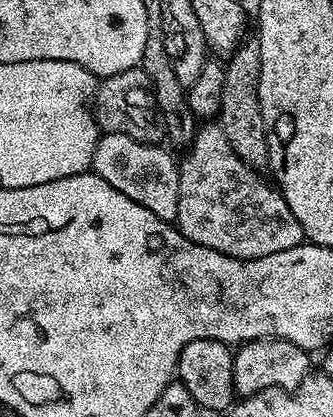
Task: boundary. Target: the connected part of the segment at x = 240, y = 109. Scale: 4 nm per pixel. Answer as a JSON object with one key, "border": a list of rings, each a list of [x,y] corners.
{"border":[[[245,39],[228,58],[223,79],[223,95],[219,114],[221,130],[227,135],[227,143],[231,143],[231,151],[243,159],[251,169],[264,170],[269,163],[267,122],[263,119],[263,111],[259,107],[257,94],[257,76],[259,75],[259,47],[256,40]]]}

